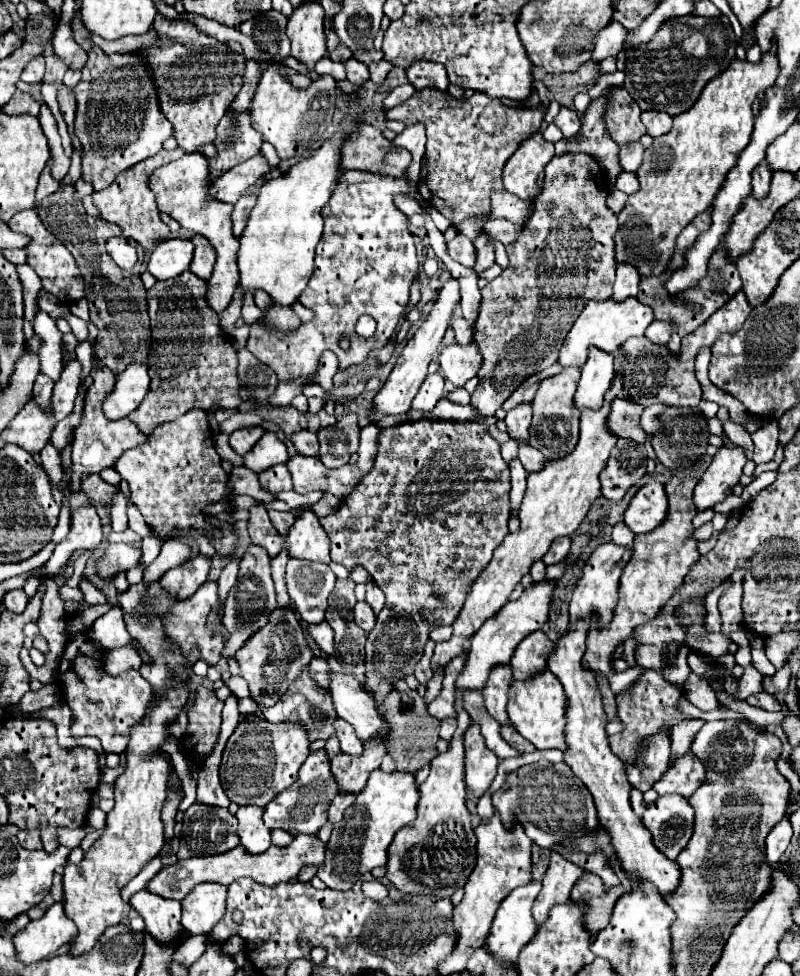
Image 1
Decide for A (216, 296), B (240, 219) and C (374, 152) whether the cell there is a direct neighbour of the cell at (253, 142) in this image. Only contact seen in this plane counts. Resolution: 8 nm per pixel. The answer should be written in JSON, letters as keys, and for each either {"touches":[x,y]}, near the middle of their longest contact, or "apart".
{"A":{"touches":[209,170]},"B":"apart","C":"apart"}

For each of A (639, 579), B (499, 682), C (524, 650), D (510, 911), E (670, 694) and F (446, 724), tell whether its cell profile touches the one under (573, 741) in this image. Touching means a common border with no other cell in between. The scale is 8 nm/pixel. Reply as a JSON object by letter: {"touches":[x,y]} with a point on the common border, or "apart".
{"A":{"touches":[584,652]},"B":"apart","C":{"touches":[551,655]},"D":"apart","E":{"touches":[613,751]},"F":"apart"}

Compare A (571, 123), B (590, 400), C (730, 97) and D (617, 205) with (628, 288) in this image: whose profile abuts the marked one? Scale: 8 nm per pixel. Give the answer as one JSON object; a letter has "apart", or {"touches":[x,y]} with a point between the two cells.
{"A":"apart","B":"apart","C":{"touches":[632,264]},"D":"apart"}

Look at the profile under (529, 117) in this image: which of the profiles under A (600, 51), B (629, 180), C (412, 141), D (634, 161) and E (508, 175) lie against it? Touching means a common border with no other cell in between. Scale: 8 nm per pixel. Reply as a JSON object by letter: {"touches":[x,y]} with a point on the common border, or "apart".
{"A":"apart","B":"apart","C":{"touches":[424,146]},"D":"apart","E":{"touches":[512,154]}}

